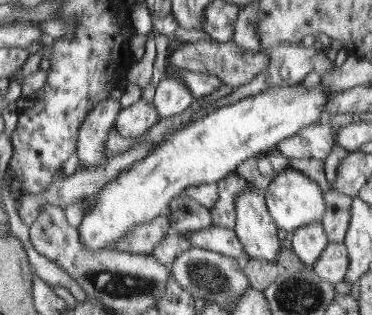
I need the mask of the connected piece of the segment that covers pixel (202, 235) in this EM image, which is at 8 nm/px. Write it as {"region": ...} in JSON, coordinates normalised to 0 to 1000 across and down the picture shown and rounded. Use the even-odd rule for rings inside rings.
{"region":[[[570,714],[527,737],[497,737],[470,730],[473,743],[489,743],[492,756],[511,768],[511,784],[567,794],[602,813],[632,819],[648,832],[667,825],[667,806],[656,800],[656,781],[634,752],[632,730],[618,721],[589,721]]]}

